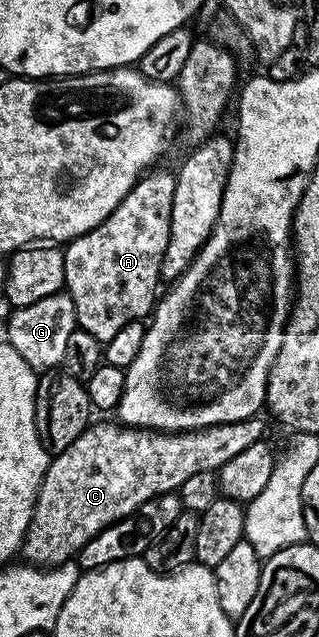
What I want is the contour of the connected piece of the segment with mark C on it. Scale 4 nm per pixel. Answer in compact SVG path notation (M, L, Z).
M262 418L246 419L245 421L237 421L236 423L222 423L216 427L205 427L202 431L180 431L178 433L164 433L162 431L148 431L141 427L124 427L118 422L97 423L92 422L90 426L61 454L54 456L47 464L47 472L43 478L43 484L39 486L39 496L35 502L35 512L31 518L31 524L27 530L27 535L23 538L21 555L24 555L28 564L34 565L40 569L50 569L52 567L60 567L63 563L70 563L78 556L79 551L89 541L93 541L93 537L97 537L97 533L101 533L103 529L109 525L113 525L117 521L121 521L125 517L129 517L129 513L133 513L141 505L145 505L145 501L149 501L158 495L170 495L178 492L179 486L193 477L193 473L205 473L206 471L218 472L221 465L225 465L225 461L229 461L233 457L237 457L237 453L249 449L249 445L260 442L264 438Z

